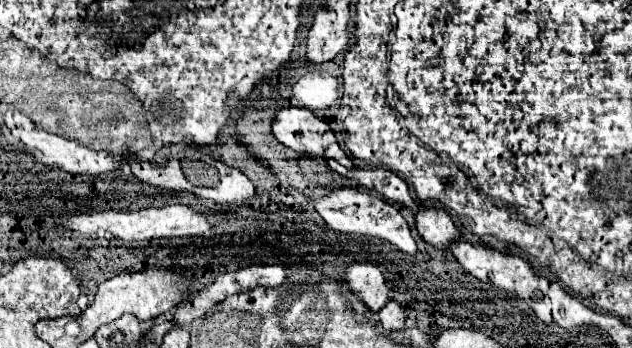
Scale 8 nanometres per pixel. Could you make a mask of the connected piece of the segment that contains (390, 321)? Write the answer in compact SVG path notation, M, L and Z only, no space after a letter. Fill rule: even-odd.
M390 300L390 302L386 302L386 306L382 310L378 310L378 318L380 318L384 330L400 330L400 328L404 328L406 314L398 302Z

